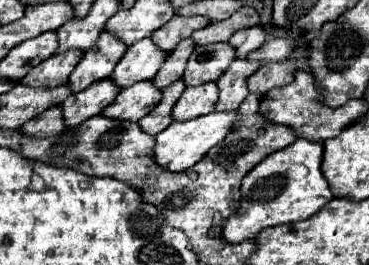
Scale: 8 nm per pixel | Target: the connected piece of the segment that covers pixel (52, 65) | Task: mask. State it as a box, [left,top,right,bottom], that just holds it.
[21,52,83,88]

